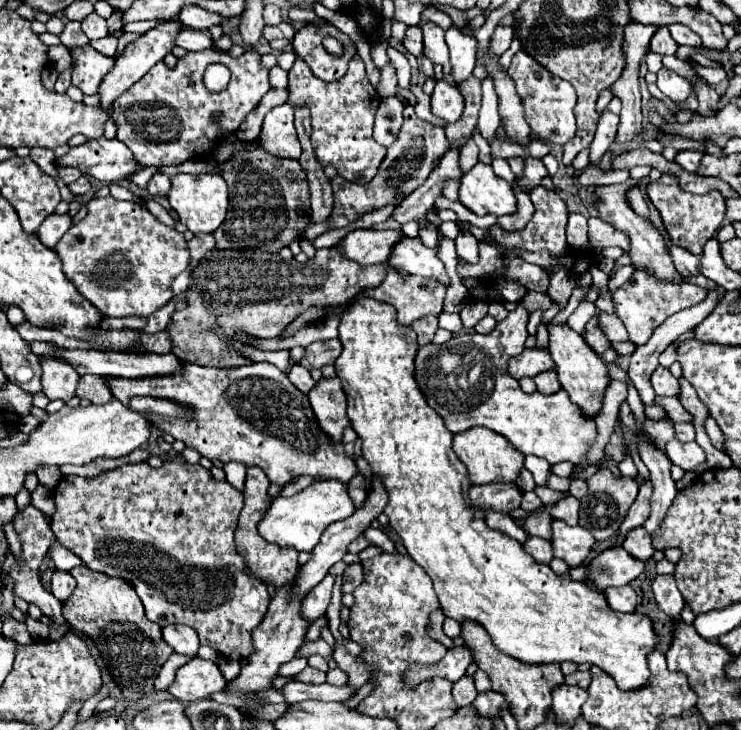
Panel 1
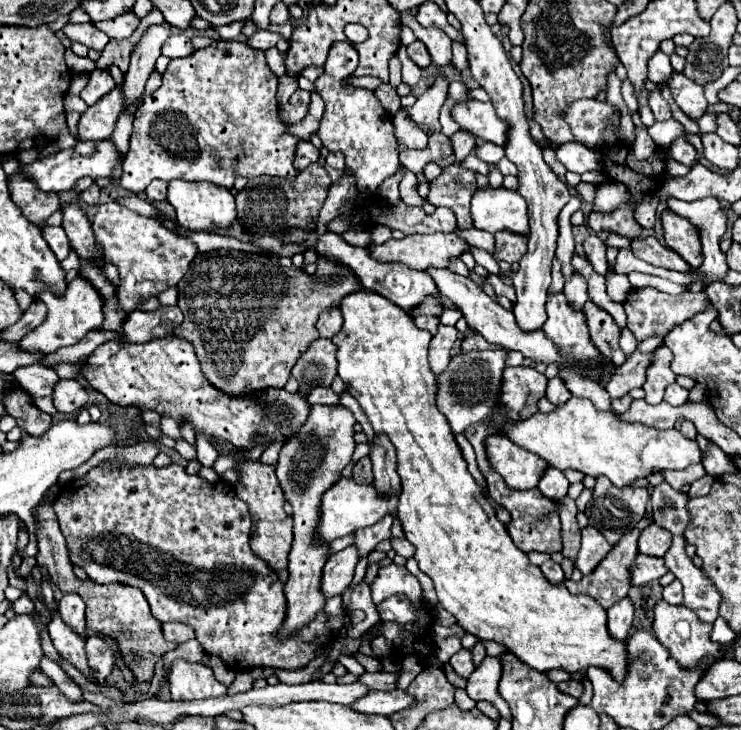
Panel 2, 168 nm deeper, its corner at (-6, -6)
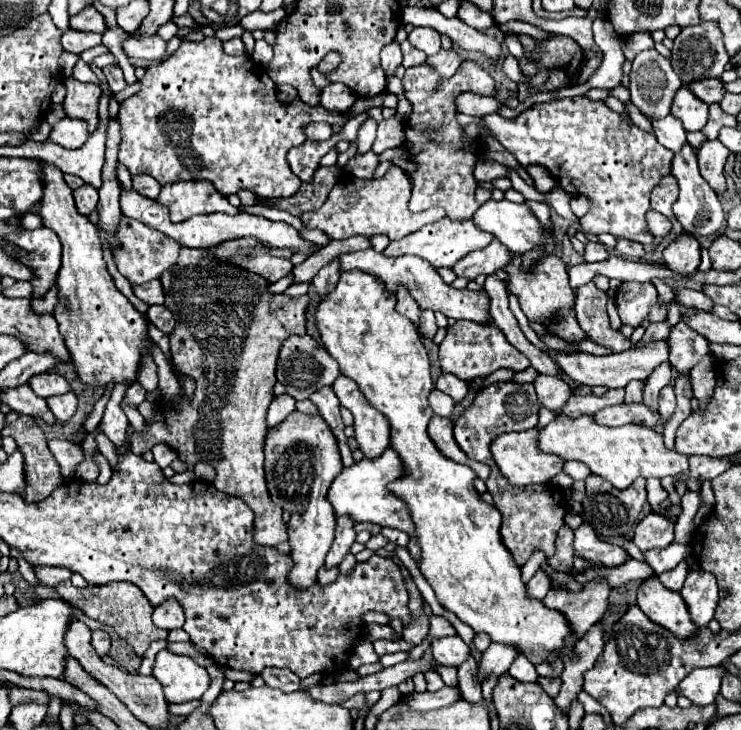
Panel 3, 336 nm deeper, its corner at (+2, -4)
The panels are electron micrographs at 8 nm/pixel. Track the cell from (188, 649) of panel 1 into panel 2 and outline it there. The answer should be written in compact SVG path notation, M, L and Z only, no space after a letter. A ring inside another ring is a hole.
M171 622L171 624L163 624L163 634L167 640L175 642L175 644L181 644L181 642L187 642L191 638L195 638L195 630L187 624L179 624L179 622Z

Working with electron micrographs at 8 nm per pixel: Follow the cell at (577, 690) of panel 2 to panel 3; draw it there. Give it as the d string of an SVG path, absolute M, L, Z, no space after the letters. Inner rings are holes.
M539 678L537 682L541 684L541 688L543 688L551 698L555 698L555 696L559 694L559 690L561 690L559 678Z

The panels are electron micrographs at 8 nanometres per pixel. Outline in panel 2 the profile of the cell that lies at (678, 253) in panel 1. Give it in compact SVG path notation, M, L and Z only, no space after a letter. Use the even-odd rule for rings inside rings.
M655 236L633 240L631 242L631 252L639 260L645 260L645 262L649 262L653 266L661 266L661 268L669 268L669 270L679 270L679 272L689 270L689 264L683 262L679 254L675 254L667 246L659 244L659 240Z

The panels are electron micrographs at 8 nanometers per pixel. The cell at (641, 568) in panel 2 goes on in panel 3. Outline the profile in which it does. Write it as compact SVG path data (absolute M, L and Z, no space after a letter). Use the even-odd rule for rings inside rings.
M671 544L663 550L653 548L653 550L643 552L645 562L653 568L655 574L663 574L667 570L673 570L687 554L689 554L689 546L683 546L683 544Z

